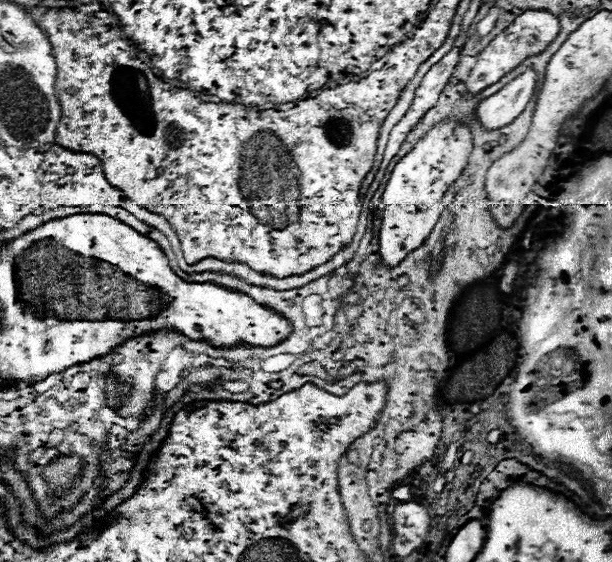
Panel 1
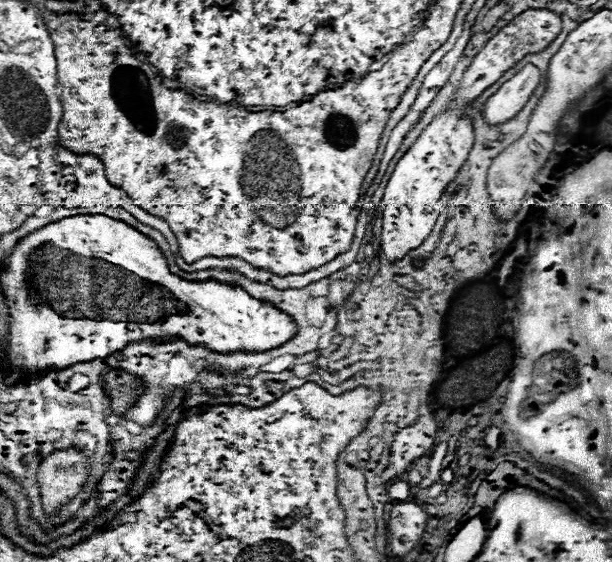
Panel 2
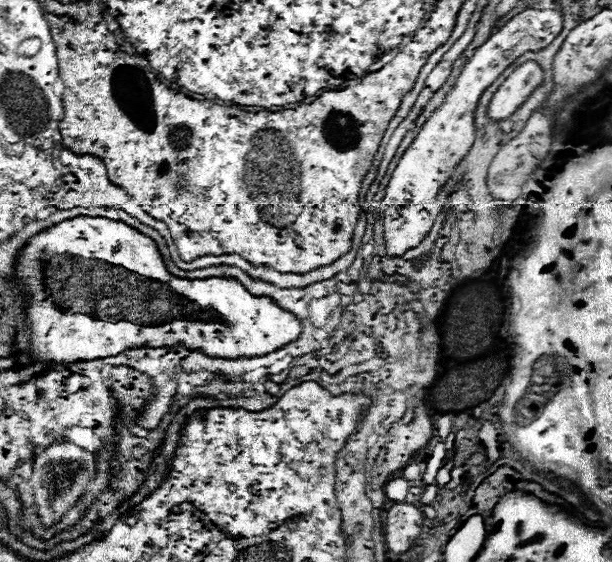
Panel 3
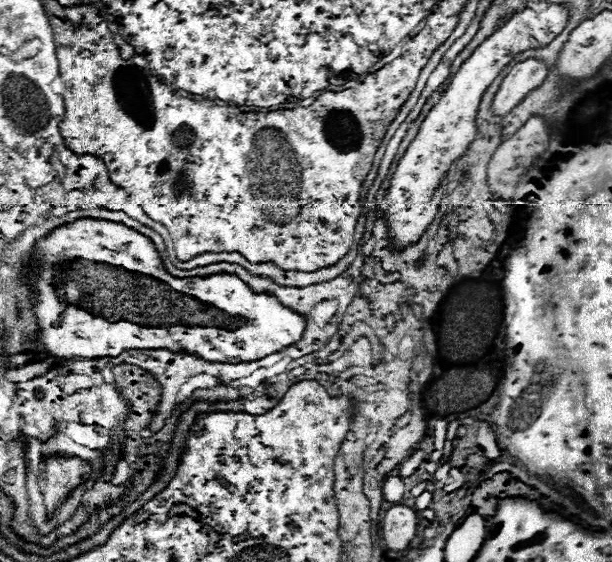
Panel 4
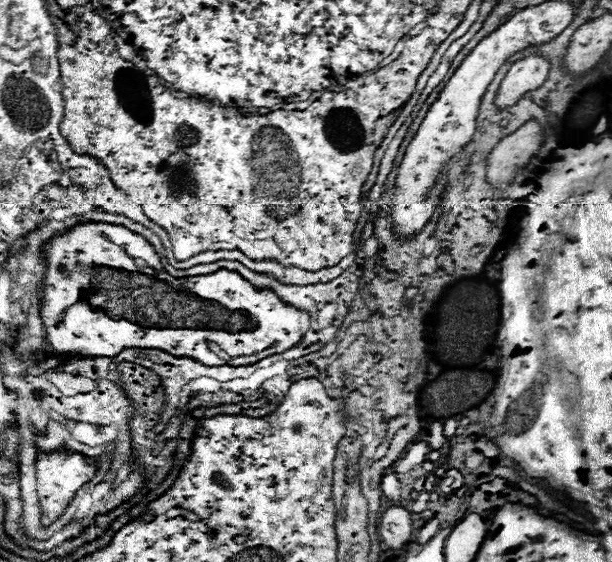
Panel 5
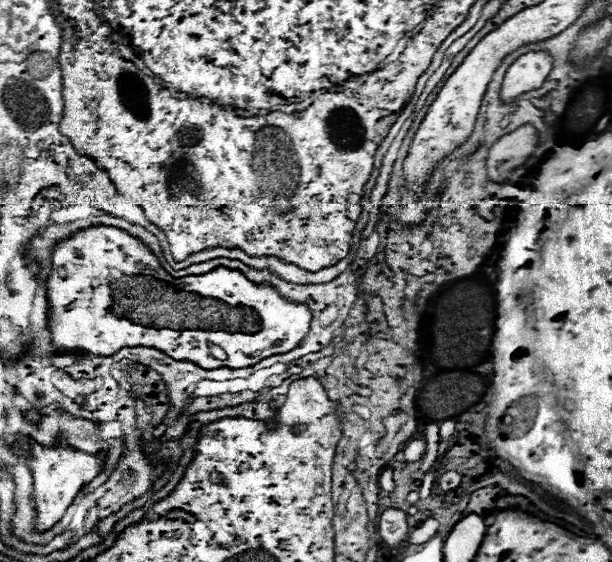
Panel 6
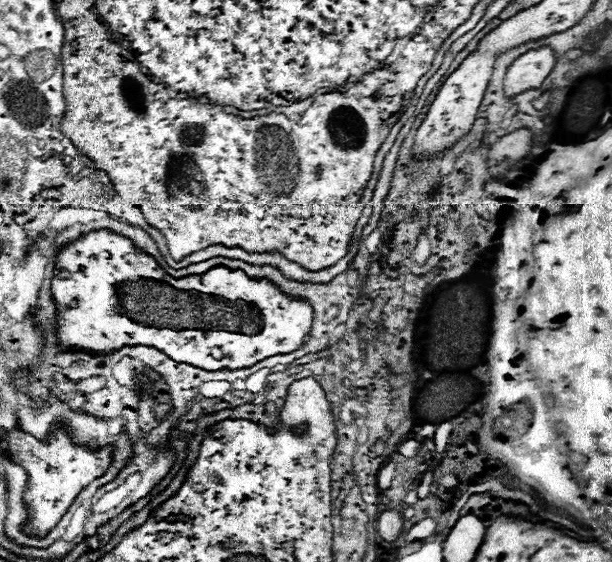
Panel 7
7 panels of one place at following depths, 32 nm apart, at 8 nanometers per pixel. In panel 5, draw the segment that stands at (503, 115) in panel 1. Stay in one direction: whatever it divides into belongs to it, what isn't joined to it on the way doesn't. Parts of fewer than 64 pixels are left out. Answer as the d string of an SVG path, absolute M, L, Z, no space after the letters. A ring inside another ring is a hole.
M526 56L512 64L496 96L496 108L506 110L514 106L526 92L536 90L544 84L550 72L550 64L542 56Z

